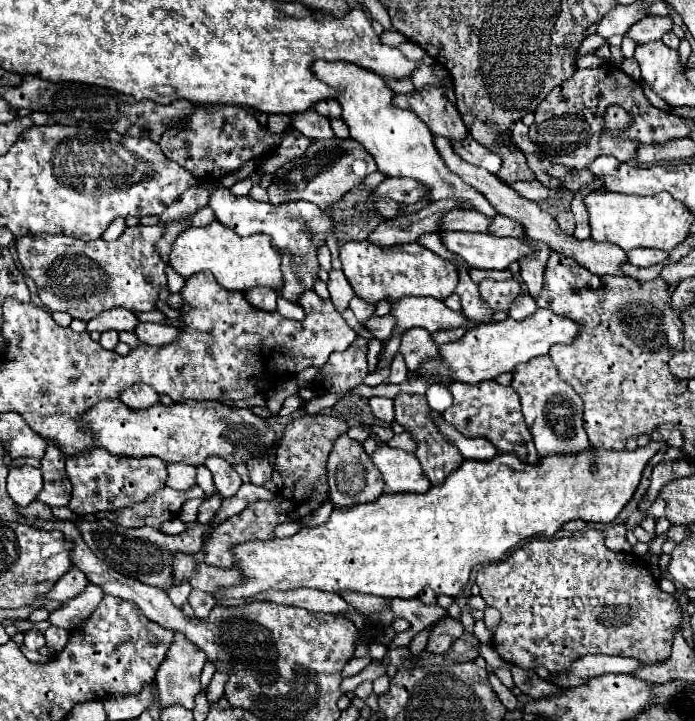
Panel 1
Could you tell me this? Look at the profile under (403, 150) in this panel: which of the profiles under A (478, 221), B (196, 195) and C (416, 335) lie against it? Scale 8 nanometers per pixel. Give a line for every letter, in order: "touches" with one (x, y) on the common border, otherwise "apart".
A: touches (481, 213)
B: apart
C: apart

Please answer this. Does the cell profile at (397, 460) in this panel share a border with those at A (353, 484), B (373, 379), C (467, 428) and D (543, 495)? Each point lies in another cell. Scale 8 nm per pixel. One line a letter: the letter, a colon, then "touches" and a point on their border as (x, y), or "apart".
A: touches (379, 471)
B: apart
C: apart
D: touches (408, 492)

